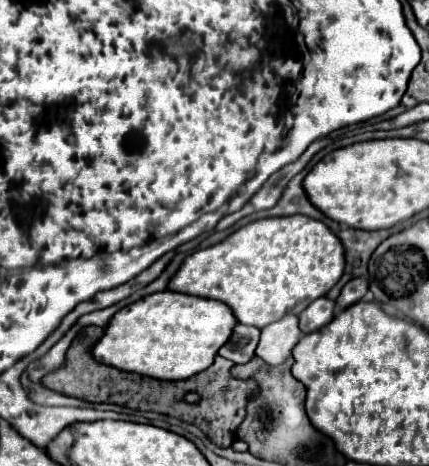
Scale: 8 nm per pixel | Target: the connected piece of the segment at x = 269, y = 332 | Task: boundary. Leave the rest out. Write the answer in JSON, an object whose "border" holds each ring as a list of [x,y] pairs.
{"border":[[[285,315],[283,319],[261,329],[261,341],[257,345],[257,355],[271,367],[279,367],[291,357],[293,347],[301,339],[299,319],[295,315]]]}

